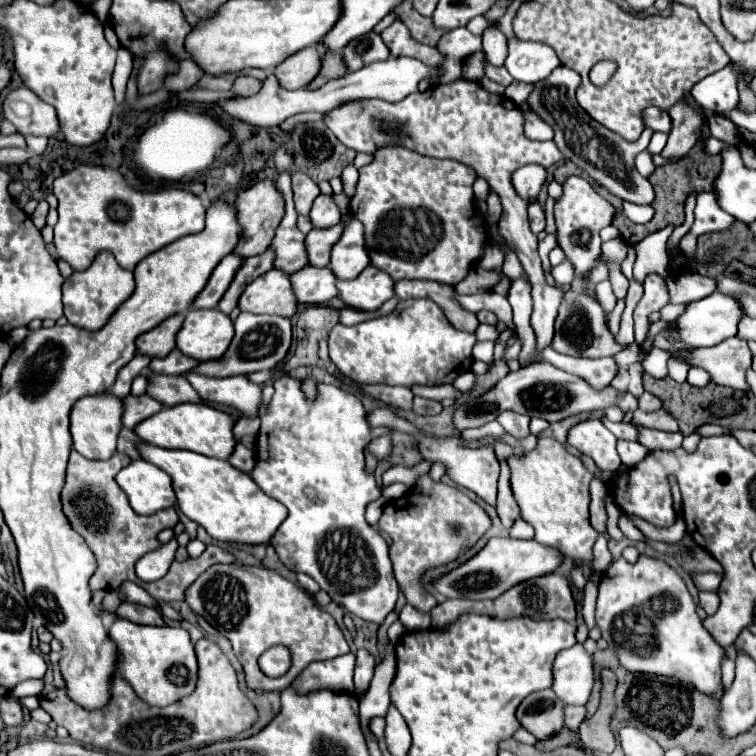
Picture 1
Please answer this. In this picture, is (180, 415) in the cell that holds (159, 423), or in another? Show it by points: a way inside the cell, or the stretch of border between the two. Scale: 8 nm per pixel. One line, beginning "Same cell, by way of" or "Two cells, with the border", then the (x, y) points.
Same cell, by way of (169, 414)

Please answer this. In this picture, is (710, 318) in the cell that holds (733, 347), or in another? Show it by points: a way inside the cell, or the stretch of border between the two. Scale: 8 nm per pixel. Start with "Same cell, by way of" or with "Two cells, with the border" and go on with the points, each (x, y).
Two cells, with the border (693, 349), (701, 347), (712, 347), (716, 344), (722, 343), (724, 340), (727, 340), (728, 338), (736, 336)

